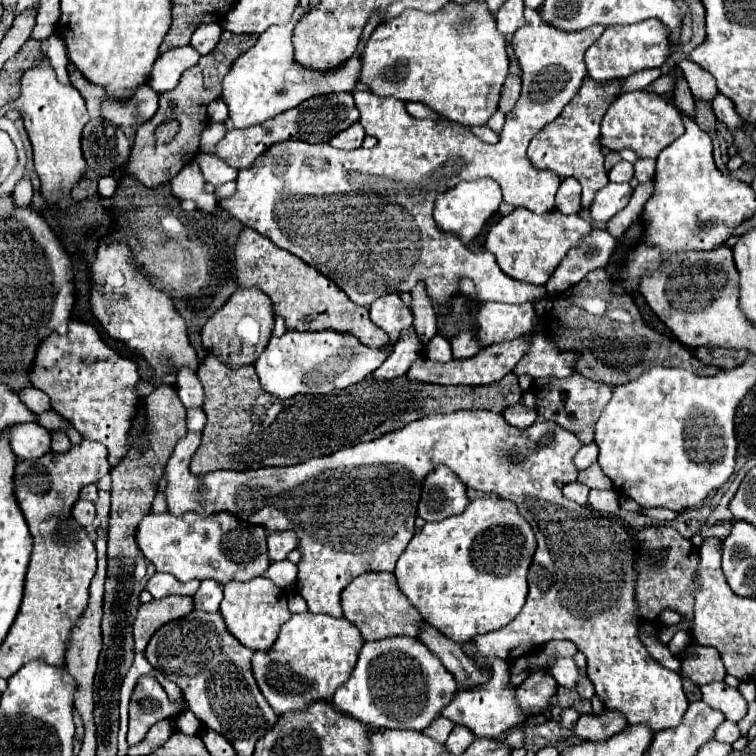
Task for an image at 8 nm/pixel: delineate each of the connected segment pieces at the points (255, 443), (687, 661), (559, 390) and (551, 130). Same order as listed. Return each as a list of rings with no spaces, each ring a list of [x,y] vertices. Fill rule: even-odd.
[[[209,354],[197,368],[199,380],[205,388],[205,414],[207,414],[207,426],[203,430],[203,440],[197,450],[197,454],[191,460],[191,472],[193,474],[207,474],[215,470],[257,470],[265,466],[291,466],[299,464],[307,458],[315,456],[327,456],[341,448],[355,446],[359,442],[377,440],[387,432],[399,430],[419,418],[431,416],[431,414],[447,414],[457,410],[491,410],[495,414],[501,414],[507,406],[519,404],[523,398],[523,390],[519,386],[519,380],[515,374],[507,374],[499,382],[487,384],[487,386],[441,386],[441,384],[429,384],[429,382],[417,382],[409,380],[407,376],[393,378],[393,380],[375,380],[367,378],[361,380],[355,386],[349,386],[345,390],[333,390],[327,396],[293,396],[289,400],[275,398],[261,390],[261,384],[257,382],[257,372],[253,366],[243,368],[229,368],[219,358]],[[253,418],[265,418],[261,432],[251,434]]]
[[[693,646],[693,652],[683,656],[679,674],[697,686],[705,686],[709,682],[721,682],[725,678],[725,666],[715,648]]]
[[[573,374],[569,378],[537,378],[531,384],[531,392],[537,394],[539,398],[539,406],[537,406],[537,414],[543,418],[549,418],[553,422],[557,422],[561,428],[573,432],[577,438],[581,438],[583,444],[591,444],[593,436],[595,436],[595,422],[601,416],[601,410],[605,408],[605,404],[611,400],[611,388],[601,384],[601,382],[593,382],[581,374]]]
[[[585,78],[581,90],[575,94],[575,98],[563,108],[563,112],[547,124],[529,144],[529,160],[535,168],[551,170],[559,176],[573,176],[583,186],[583,208],[587,208],[593,202],[593,196],[599,188],[603,188],[608,179],[608,173],[604,166],[604,155],[601,152],[599,136],[601,136],[601,120],[613,102],[619,96],[621,80],[613,82],[595,82],[593,78]]]

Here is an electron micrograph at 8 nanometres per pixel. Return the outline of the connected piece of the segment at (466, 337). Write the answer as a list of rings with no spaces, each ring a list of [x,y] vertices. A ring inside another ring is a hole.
[[[459,330],[453,338],[449,338],[449,342],[453,348],[453,358],[471,358],[481,348],[471,330]]]

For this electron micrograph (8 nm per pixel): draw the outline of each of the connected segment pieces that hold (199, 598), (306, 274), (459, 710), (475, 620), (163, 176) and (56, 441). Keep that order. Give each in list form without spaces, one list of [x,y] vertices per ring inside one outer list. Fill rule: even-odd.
[[[203,580],[201,588],[193,596],[195,610],[205,612],[217,612],[221,600],[223,600],[223,584],[219,584],[217,580]]]
[[[243,228],[235,246],[235,274],[239,288],[259,288],[265,292],[275,308],[275,316],[285,320],[287,330],[313,332],[313,330],[337,330],[359,338],[365,346],[381,348],[389,344],[389,336],[377,328],[369,318],[369,308],[357,306],[349,296],[333,284],[329,278],[321,276],[315,268],[277,248],[269,238],[257,234],[251,228]]]
[[[482,657],[476,661],[479,662],[479,660],[488,660],[491,670],[493,670],[493,678],[489,680],[489,686],[457,692],[455,698],[451,700],[451,704],[443,708],[443,716],[453,720],[455,724],[467,726],[479,738],[499,738],[503,732],[509,732],[513,726],[523,724],[523,714],[517,708],[515,686],[511,684],[509,664],[499,659],[486,659]]]
[[[479,498],[469,502],[463,514],[449,516],[441,522],[427,522],[399,556],[395,576],[401,592],[423,614],[423,620],[461,644],[479,634],[503,628],[521,612],[527,596],[527,570],[535,548],[535,534],[513,502],[503,498]]]
[[[223,32],[217,48],[211,54],[201,56],[201,60],[181,76],[181,82],[179,82],[179,86],[175,90],[163,92],[159,96],[157,114],[151,120],[147,120],[135,134],[135,144],[133,144],[133,150],[131,150],[131,156],[129,156],[129,164],[127,164],[127,170],[129,170],[129,174],[133,178],[141,180],[147,188],[157,188],[159,184],[169,182],[171,178],[175,178],[179,174],[179,170],[195,158],[195,154],[199,152],[201,132],[209,124],[209,116],[207,116],[209,102],[213,102],[213,100],[217,100],[221,96],[221,82],[223,82],[225,74],[231,70],[233,62],[243,52],[247,52],[251,46],[255,46],[257,38],[259,36],[255,36],[255,34]],[[167,120],[177,120],[179,122],[179,132],[177,132],[177,136],[171,142],[157,144],[155,128],[159,124],[167,122]]]
[[[51,432],[51,436],[53,436],[53,452],[65,454],[71,448],[71,442],[63,432]]]

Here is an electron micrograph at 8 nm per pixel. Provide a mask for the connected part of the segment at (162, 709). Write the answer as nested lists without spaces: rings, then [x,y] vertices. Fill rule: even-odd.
[[[153,674],[141,676],[129,704],[129,732],[127,732],[129,746],[139,744],[155,722],[169,720],[177,714],[179,706],[171,702],[171,698],[163,690],[163,686],[155,680],[155,676]]]

